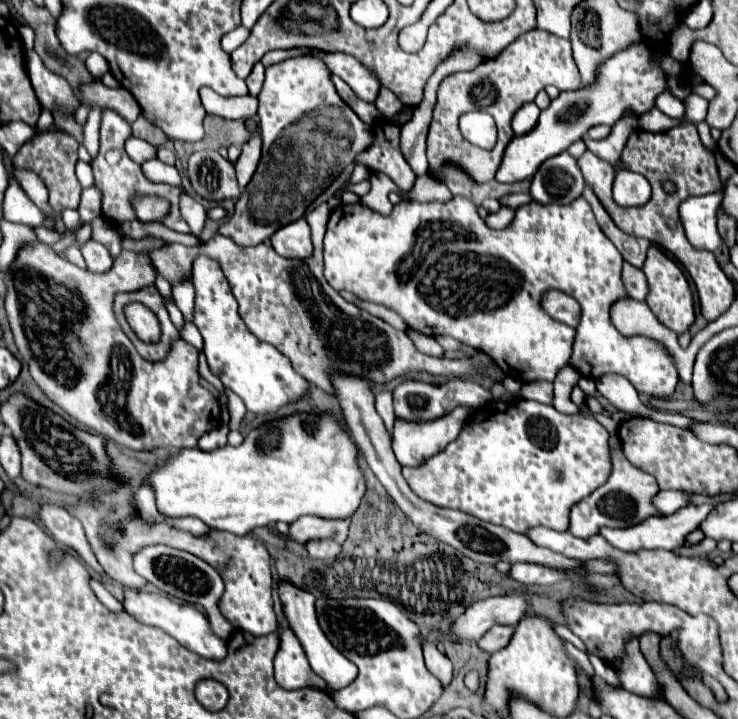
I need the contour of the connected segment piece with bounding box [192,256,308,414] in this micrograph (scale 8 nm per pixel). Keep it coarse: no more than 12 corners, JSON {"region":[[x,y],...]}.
{"region":[[192,262],[210,370],[254,414],[308,382],[238,316],[220,264]]}

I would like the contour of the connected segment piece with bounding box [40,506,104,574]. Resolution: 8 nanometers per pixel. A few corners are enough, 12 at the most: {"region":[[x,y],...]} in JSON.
{"region":[[42,506],[42,522],[60,546],[76,550],[98,574],[84,528],[64,508]]}

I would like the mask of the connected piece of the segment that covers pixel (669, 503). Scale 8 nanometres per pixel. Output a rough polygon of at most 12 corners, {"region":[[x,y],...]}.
{"region":[[684,490],[658,492],[654,504],[664,514],[674,514],[690,504],[694,494]]}

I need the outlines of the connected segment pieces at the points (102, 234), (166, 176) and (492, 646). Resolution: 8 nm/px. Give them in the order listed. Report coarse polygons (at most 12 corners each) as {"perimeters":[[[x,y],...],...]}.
{"perimeters":[[[102,218],[92,220],[92,238],[110,250],[122,252],[118,230],[106,228]],[[158,158],[142,164],[152,182],[180,186],[178,170]],[[494,626],[480,648],[496,652],[508,646],[514,626]]]}

